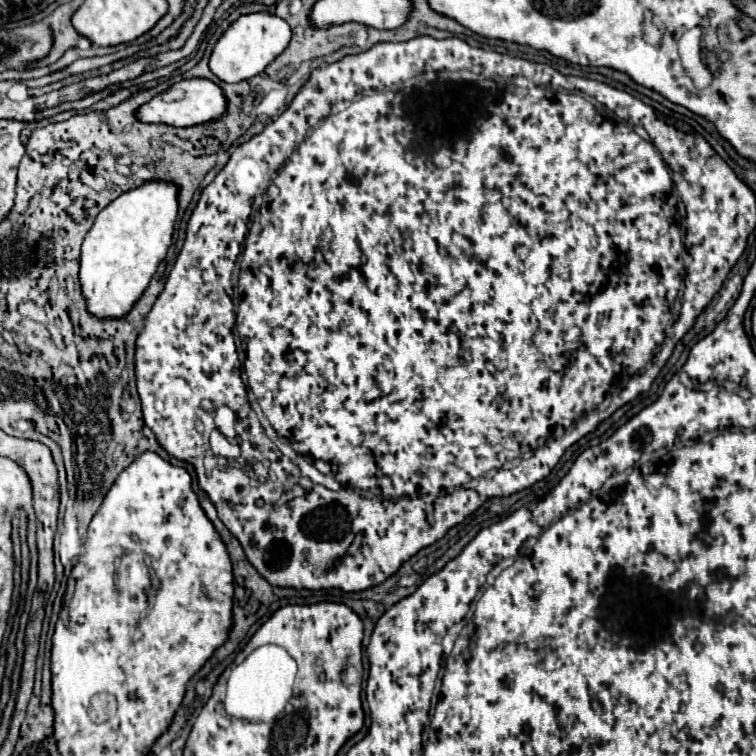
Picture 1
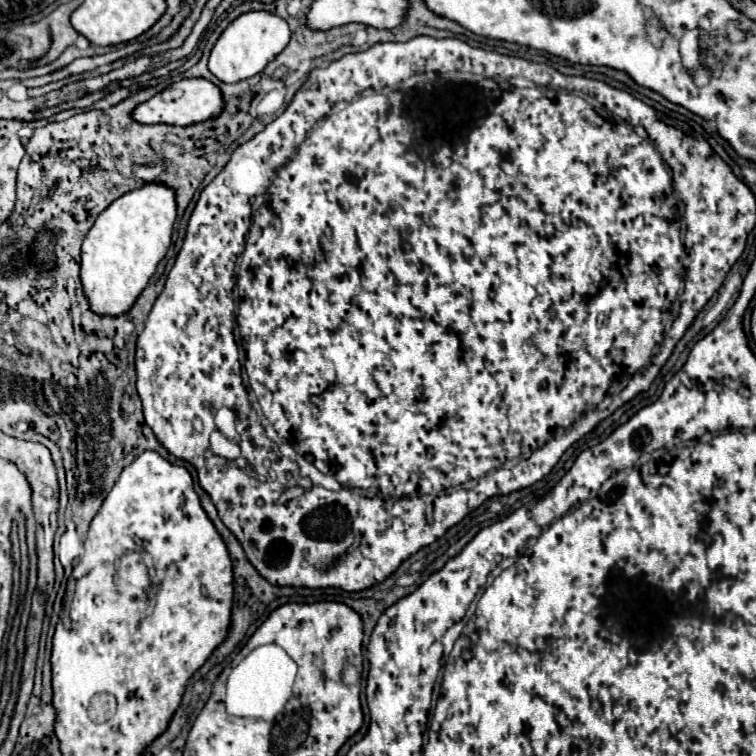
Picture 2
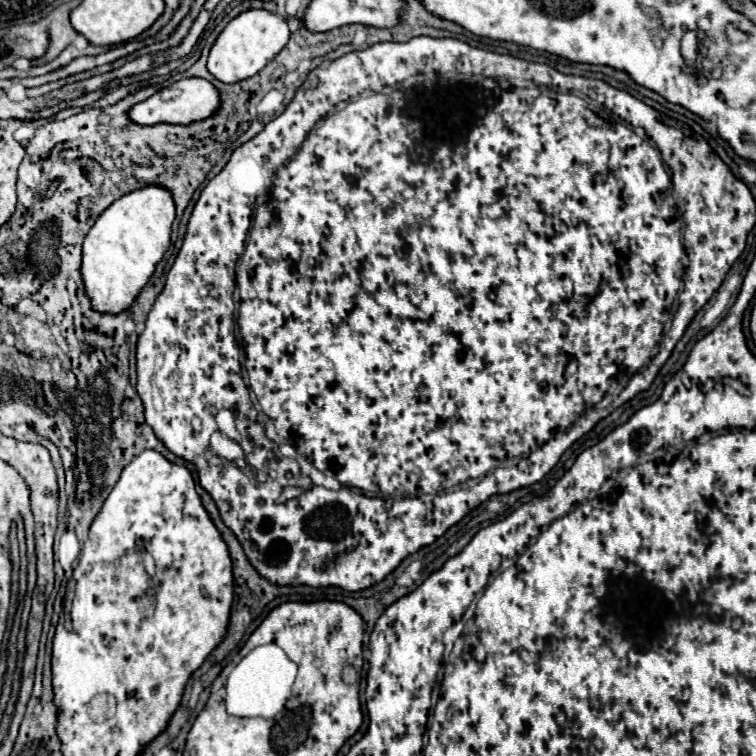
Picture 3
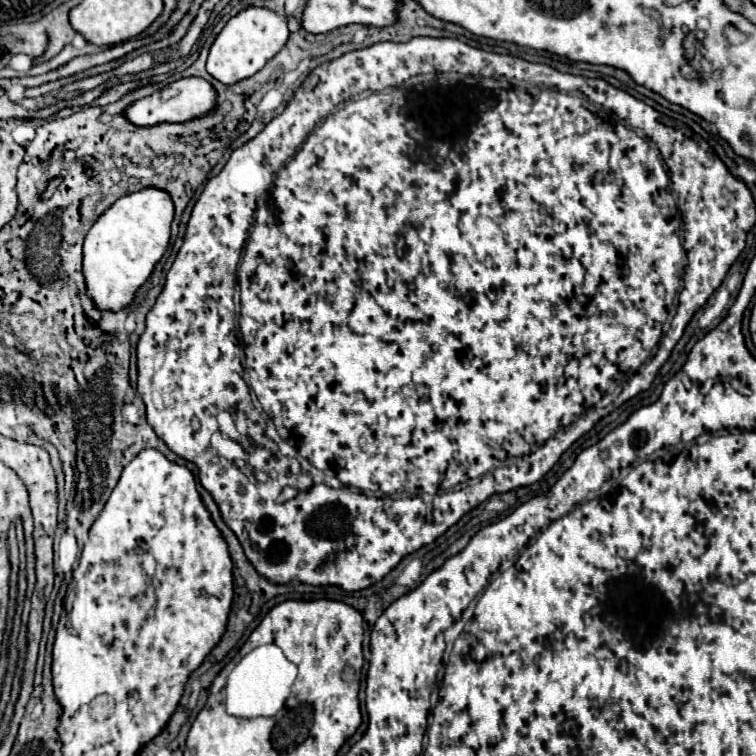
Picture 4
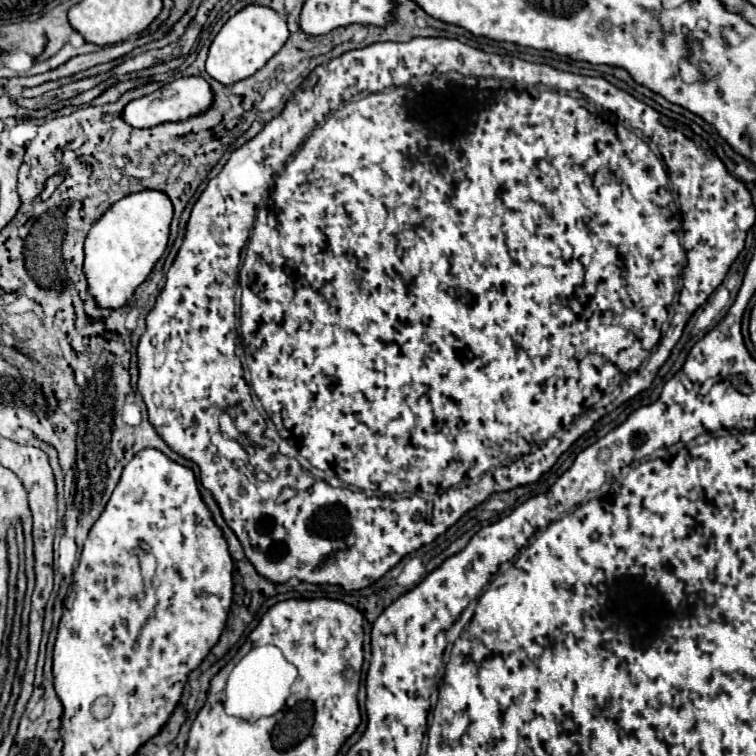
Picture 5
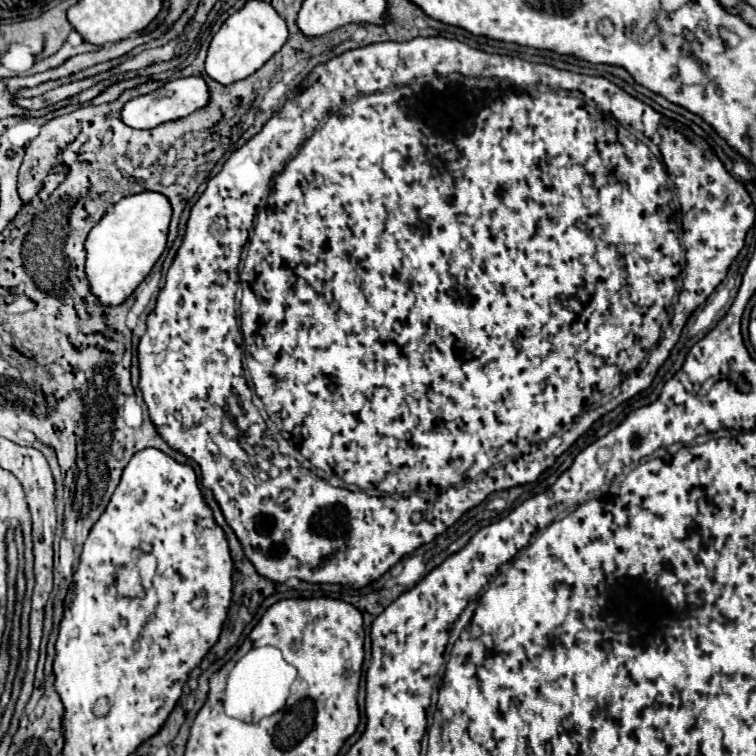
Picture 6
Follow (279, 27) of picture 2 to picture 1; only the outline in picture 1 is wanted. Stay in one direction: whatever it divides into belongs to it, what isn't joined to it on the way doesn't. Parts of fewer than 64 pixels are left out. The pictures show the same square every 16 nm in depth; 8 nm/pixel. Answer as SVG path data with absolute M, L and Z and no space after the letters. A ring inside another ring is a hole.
M252 12L232 22L216 42L210 56L210 70L222 82L242 82L260 74L290 42L292 30L286 20L268 12Z

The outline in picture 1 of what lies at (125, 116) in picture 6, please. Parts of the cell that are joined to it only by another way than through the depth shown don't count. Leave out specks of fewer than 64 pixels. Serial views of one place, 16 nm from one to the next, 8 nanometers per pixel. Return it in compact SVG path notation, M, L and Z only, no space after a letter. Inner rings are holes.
M188 78L172 84L168 90L162 94L156 94L152 100L146 104L138 106L134 112L136 120L146 122L146 124L170 124L170 126L194 126L194 124L204 124L210 120L218 120L226 110L226 100L222 90L204 78Z

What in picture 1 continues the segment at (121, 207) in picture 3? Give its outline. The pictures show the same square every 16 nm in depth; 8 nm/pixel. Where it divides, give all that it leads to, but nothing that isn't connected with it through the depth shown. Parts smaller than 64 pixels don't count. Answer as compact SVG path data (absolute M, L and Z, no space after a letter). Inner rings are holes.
M146 182L110 202L88 230L82 244L80 282L88 310L98 318L126 316L164 260L178 214L176 188L166 182Z

